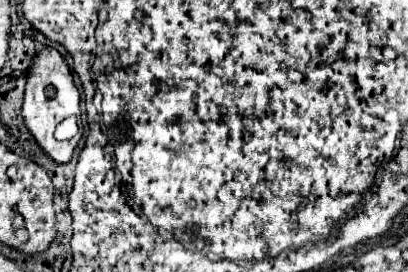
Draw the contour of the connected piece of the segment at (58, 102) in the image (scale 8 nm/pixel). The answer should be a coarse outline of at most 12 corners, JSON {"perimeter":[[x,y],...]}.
{"perimeter":[[42,46],[28,70],[22,116],[56,162],[83,134],[54,140],[80,114],[80,92],[62,54]]}

